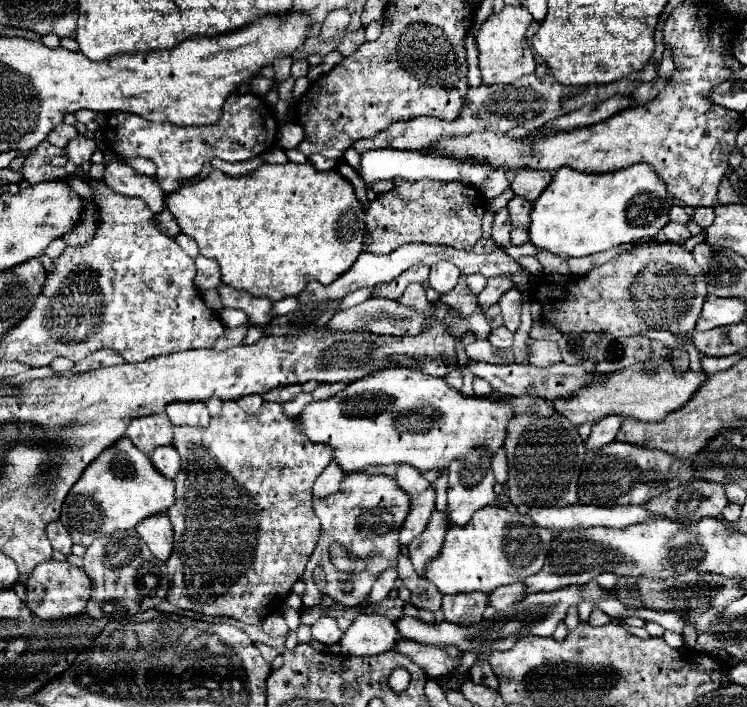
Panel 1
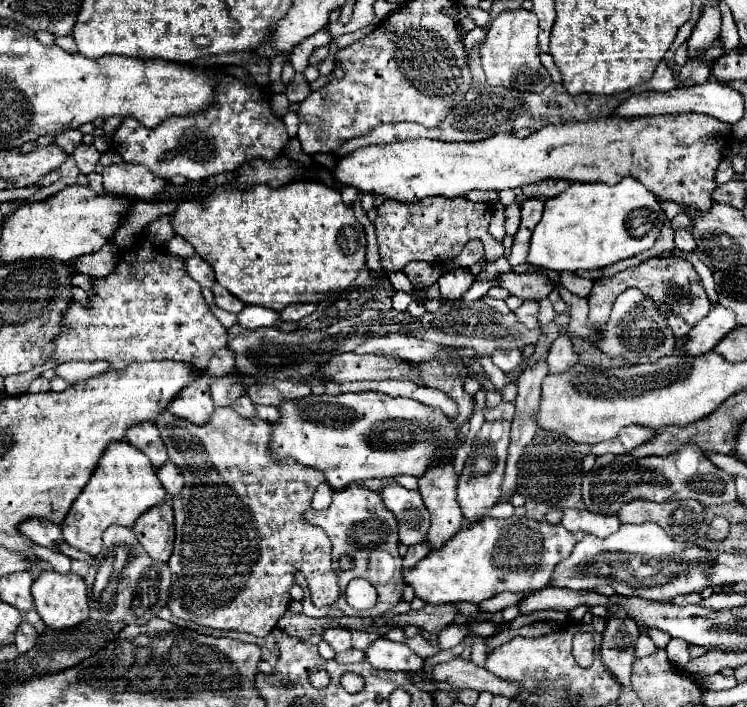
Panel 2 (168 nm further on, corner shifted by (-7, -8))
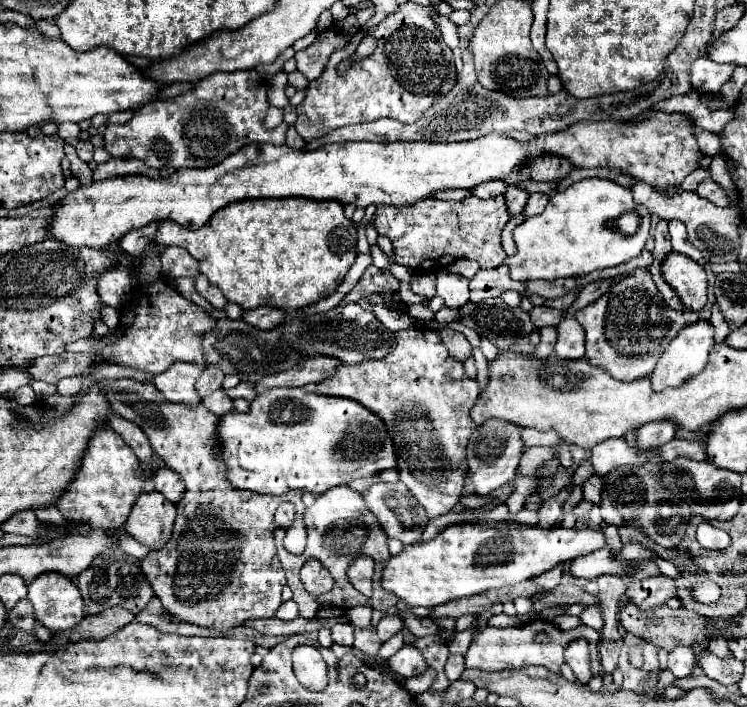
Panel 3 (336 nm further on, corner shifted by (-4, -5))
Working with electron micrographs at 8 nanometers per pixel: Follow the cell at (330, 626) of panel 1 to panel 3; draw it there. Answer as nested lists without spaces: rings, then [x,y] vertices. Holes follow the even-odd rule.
[[[335,627],[335,629],[333,629],[333,637],[335,637],[335,643],[351,645],[351,641],[353,641],[351,627]]]

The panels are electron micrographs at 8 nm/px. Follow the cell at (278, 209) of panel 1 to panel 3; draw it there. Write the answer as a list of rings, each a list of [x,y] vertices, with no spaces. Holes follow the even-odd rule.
[[[303,197],[249,199],[249,201],[229,203],[217,215],[213,215],[213,219],[207,225],[203,225],[197,231],[189,231],[173,221],[159,221],[159,229],[147,251],[141,255],[141,263],[139,263],[139,281],[145,285],[162,277],[160,258],[153,251],[157,245],[179,245],[187,249],[189,255],[197,259],[199,271],[209,279],[209,283],[219,287],[227,301],[237,303],[244,310],[268,305],[283,311],[297,311],[321,301],[323,297],[327,297],[337,289],[339,281],[347,275],[349,267],[355,263],[357,229],[355,223],[345,217],[341,203],[313,201]]]

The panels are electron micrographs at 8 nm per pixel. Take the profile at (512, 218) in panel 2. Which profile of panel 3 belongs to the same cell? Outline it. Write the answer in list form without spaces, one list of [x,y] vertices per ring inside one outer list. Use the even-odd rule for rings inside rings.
[[[507,185],[505,197],[507,197],[507,203],[509,203],[509,213],[511,215],[519,215],[525,209],[529,193],[523,187],[519,187],[519,185]]]

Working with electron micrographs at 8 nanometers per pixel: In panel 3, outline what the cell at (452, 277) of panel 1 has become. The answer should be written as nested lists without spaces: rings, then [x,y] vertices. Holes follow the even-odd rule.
[[[439,273],[437,295],[445,299],[447,307],[461,307],[469,299],[469,279],[453,273]]]

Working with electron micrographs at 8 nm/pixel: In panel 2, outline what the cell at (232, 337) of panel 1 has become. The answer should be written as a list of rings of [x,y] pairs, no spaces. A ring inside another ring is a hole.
[[[220,348],[220,350],[212,356],[208,368],[210,368],[212,376],[222,376],[222,374],[234,372],[234,362],[236,362],[236,354],[234,354],[230,348]]]

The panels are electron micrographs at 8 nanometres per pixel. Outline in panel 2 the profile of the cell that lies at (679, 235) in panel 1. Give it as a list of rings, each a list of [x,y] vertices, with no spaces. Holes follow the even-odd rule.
[[[676,230],[676,234],[674,234],[674,242],[676,242],[676,248],[686,250],[686,252],[692,252],[692,250],[696,248],[696,242],[694,242],[692,234],[686,232],[686,230]]]

